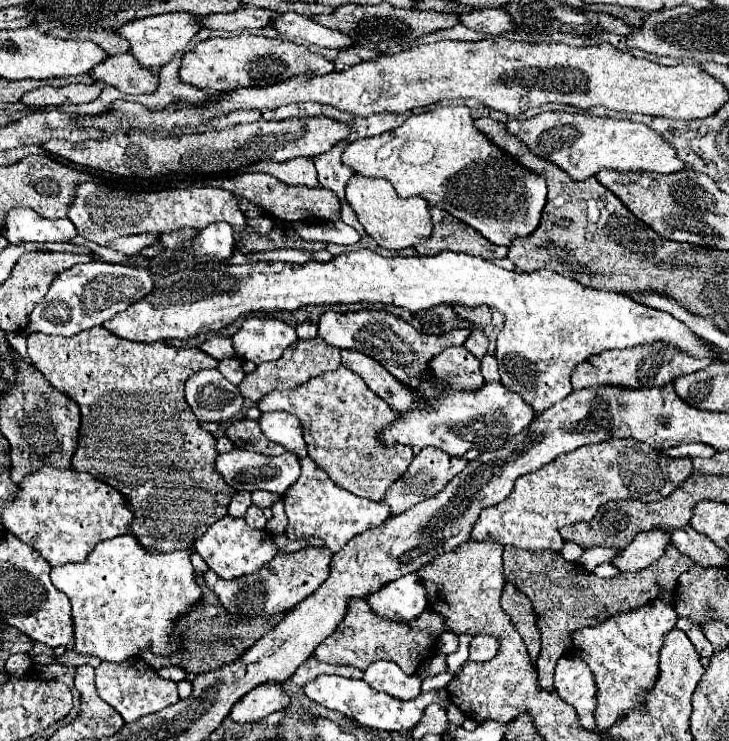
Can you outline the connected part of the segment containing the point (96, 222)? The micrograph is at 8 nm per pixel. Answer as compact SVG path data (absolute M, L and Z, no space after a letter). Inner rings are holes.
M87 181L77 187L77 199L69 207L67 217L75 223L81 237L97 245L107 245L115 237L137 233L169 233L179 231L183 227L193 227L199 231L217 221L227 221L235 229L245 227L245 215L237 205L235 195L217 187L171 189L159 193L129 193Z

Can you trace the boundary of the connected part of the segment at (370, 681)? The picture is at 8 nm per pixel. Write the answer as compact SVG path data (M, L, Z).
M375 661L373 665L369 665L363 681L377 691L397 697L397 701L409 701L417 697L421 687L421 679L417 675L405 675L391 661Z

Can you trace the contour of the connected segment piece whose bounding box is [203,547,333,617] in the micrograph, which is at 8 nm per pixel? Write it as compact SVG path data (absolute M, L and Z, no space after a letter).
M305 547L295 553L275 555L265 567L255 571L253 575L243 575L231 581L217 577L211 569L203 575L205 585L219 597L221 605L233 615L245 617L265 617L285 613L295 607L299 601L309 597L329 575L329 561L333 553L327 547Z

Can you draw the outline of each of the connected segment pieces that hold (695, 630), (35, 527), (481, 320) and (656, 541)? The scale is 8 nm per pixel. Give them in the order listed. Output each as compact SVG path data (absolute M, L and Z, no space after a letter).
M679 619L679 621L677 621L677 627L687 633L687 637L691 639L691 643L695 645L695 649L697 649L697 653L699 653L701 657L711 657L711 655L713 655L713 647L709 645L709 641L707 641L707 637L703 635L703 629L701 629L701 627L697 627L695 623L691 623L689 619Z
M41 467L33 475L25 477L23 483L19 485L19 493L13 505L3 511L5 529L17 535L29 547L33 547L51 567L85 561L85 557L93 551L93 547L99 541L129 533L131 521L133 521L133 511L129 509L129 499L123 493L113 491L111 485L97 481L97 477L89 473L81 473L75 469L53 469L53 467Z
M455 305L455 313L461 319L471 321L475 327L485 327L491 321L491 309L485 305L479 307L463 307L463 305Z
M651 529L639 533L631 545L617 553L613 565L619 571L641 571L647 569L653 561L663 557L665 547L670 543L670 534L663 533L661 529Z

